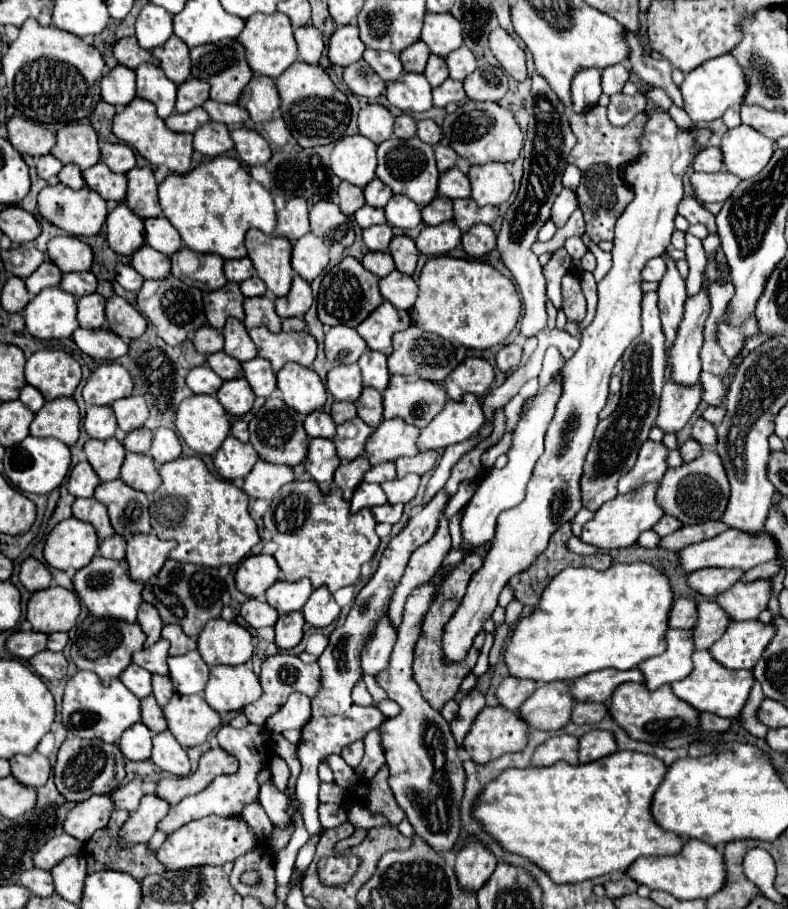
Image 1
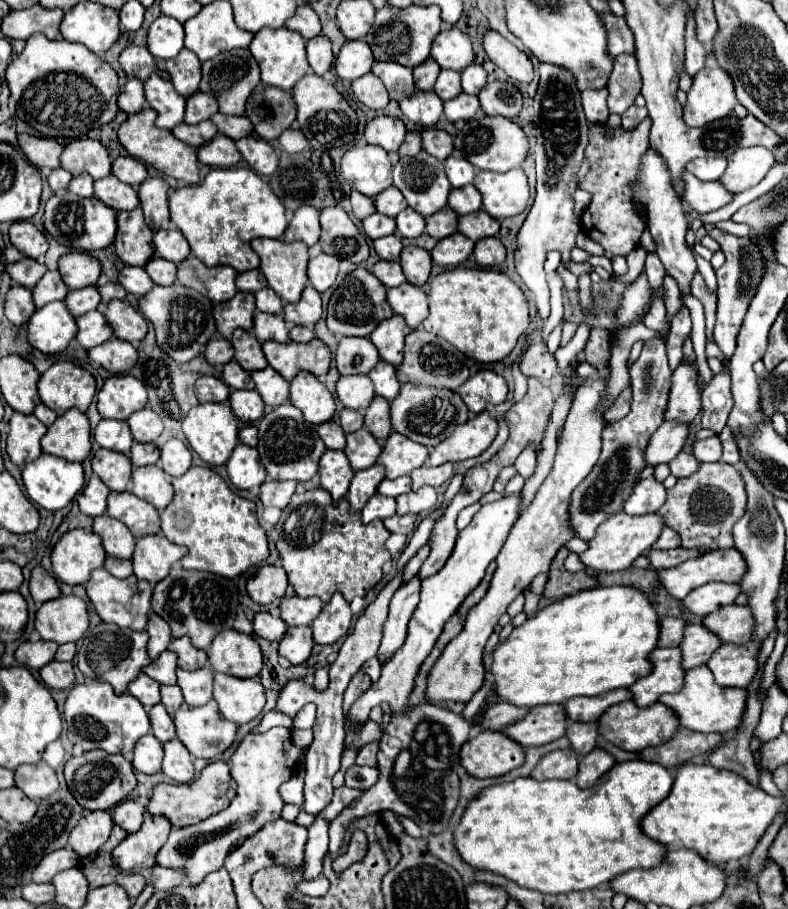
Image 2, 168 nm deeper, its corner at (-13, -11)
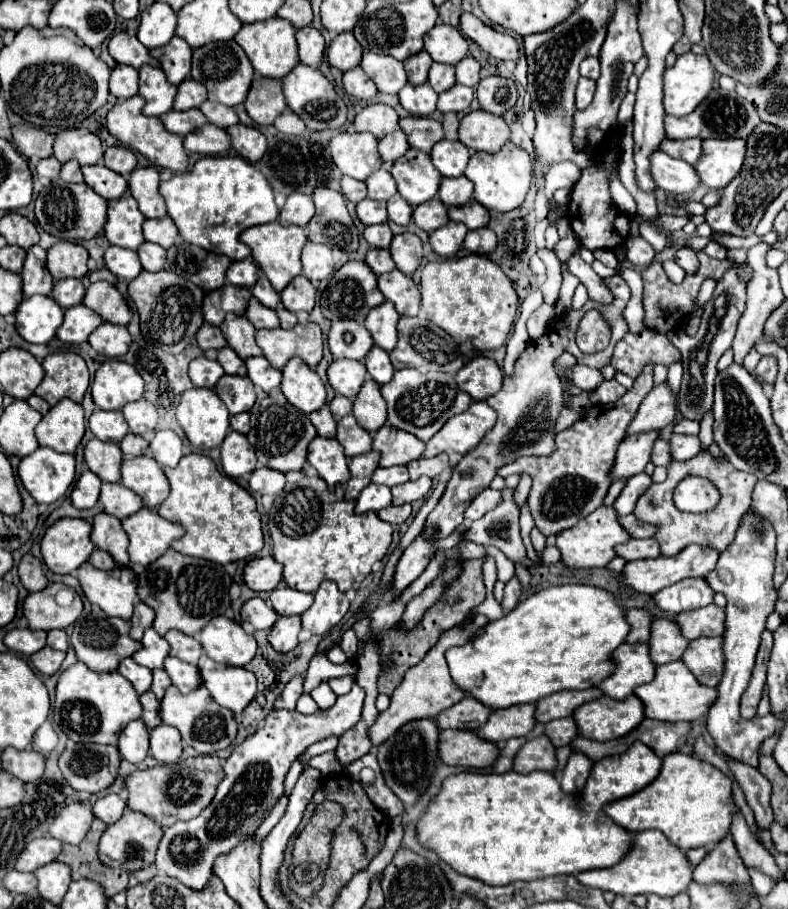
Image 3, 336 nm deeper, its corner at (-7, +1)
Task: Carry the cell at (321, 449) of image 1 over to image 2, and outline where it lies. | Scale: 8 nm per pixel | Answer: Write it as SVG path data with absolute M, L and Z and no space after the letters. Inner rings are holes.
M325 451L319 461L319 477L321 487L331 493L335 501L343 499L349 491L349 483L353 479L353 469L343 451Z

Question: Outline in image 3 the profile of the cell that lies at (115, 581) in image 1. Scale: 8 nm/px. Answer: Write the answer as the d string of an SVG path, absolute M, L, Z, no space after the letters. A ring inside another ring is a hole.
M85 561L77 569L77 577L91 605L99 605L109 617L131 619L137 601L137 577L129 567L101 571Z

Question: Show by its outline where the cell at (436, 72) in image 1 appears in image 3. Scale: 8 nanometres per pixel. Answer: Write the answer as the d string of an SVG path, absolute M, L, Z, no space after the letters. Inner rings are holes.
M433 63L429 69L429 85L437 93L443 93L449 87L453 87L455 85L455 67L447 63Z

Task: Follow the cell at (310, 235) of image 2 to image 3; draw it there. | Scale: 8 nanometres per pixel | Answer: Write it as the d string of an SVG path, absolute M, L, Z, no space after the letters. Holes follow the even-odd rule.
M299 191L291 193L285 201L285 207L281 209L279 215L279 223L281 225L299 225L305 227L315 215L315 207L313 207L313 199L309 195L303 195Z

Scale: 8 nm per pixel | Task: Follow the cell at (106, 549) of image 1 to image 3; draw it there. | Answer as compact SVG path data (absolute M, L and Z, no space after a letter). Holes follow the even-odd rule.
M95 549L95 551L91 553L89 561L91 561L95 567L103 569L103 571L111 571L113 567L117 567L115 559L113 559L113 557L111 557L107 551L101 551L101 549Z

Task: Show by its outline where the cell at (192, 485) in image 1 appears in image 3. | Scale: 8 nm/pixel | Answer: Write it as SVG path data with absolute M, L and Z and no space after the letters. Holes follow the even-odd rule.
M199 453L185 455L177 467L165 467L165 475L171 483L171 493L159 505L159 515L185 527L185 535L171 545L175 551L221 565L261 551L261 517L255 507L255 499L227 475L221 475L209 457Z

